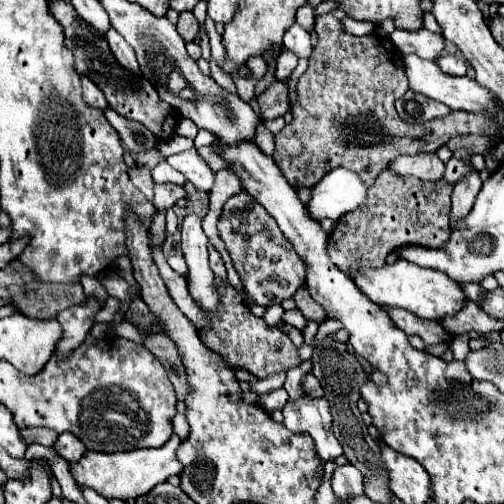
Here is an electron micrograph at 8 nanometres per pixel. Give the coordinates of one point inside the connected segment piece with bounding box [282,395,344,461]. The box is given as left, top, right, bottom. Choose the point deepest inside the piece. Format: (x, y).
(308, 415)

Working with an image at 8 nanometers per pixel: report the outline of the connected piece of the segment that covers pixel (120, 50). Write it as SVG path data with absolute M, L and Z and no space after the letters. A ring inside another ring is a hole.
M110 27L108 33L106 33L106 39L108 39L110 49L112 49L114 57L118 59L118 63L120 63L122 67L130 69L132 73L140 73L140 69L138 69L138 61L136 61L136 53L134 53L134 49L124 41L124 37L122 37L116 29Z

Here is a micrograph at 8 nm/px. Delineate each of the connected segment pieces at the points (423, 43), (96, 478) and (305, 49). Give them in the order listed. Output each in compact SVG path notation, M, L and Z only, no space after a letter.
M424 27L420 31L396 29L390 35L390 39L402 53L414 53L414 55L418 55L422 59L430 59L430 61L436 61L436 57L444 49L444 37L430 33Z
M174 433L162 447L156 449L136 449L136 451L122 451L122 453L96 453L88 451L80 463L72 465L70 473L80 485L88 485L106 499L136 499L142 493L148 493L154 485L164 483L170 475L180 475L182 465L176 457L176 449L180 445L180 437Z
M294 23L294 25L284 33L284 47L286 47L288 51L296 53L298 57L308 59L313 50L310 33L308 33L304 27L300 27L298 23Z

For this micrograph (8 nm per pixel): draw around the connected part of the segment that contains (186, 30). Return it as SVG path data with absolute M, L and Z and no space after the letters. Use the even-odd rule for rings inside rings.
M183 11L179 15L177 22L177 30L185 42L192 42L199 34L199 22L190 11ZM194 23L196 23L196 31L194 31Z

